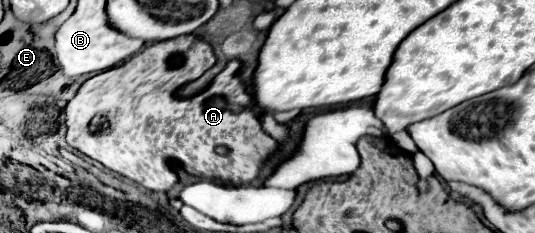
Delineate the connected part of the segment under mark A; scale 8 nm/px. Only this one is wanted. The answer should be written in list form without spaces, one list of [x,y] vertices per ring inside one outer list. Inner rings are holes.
[[[192,34],[146,46],[122,66],[104,70],[80,86],[78,94],[66,104],[64,110],[68,144],[88,158],[100,162],[114,174],[120,174],[154,192],[168,192],[178,182],[176,168],[182,168],[190,176],[220,184],[250,184],[258,178],[262,164],[270,158],[270,154],[278,150],[278,144],[268,138],[268,134],[262,130],[260,118],[252,112],[250,96],[246,94],[246,88],[238,76],[240,62],[228,62],[206,90],[194,96],[182,94],[184,84],[198,80],[216,62],[218,60],[212,46],[196,40]],[[220,146],[228,148],[228,152],[216,152]]]

